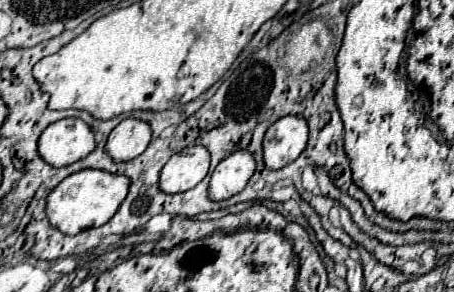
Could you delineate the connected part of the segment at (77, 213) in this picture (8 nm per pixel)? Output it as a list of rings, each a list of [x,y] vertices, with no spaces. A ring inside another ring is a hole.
[[[83,169],[65,177],[47,195],[45,213],[49,217],[49,223],[57,227],[61,233],[77,235],[83,229],[105,225],[115,215],[123,199],[127,197],[127,189],[129,189],[129,179],[123,175],[113,175],[99,169]]]

